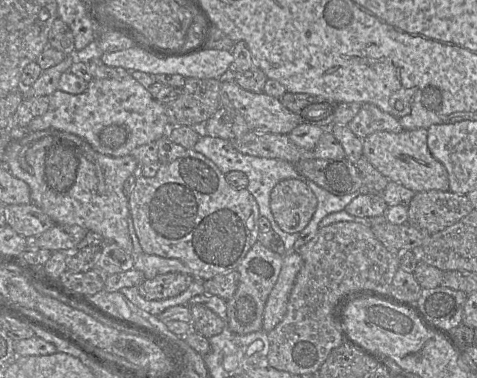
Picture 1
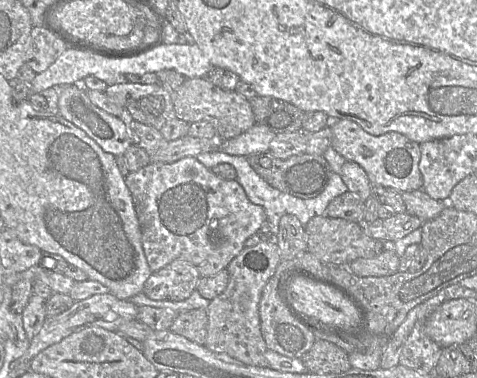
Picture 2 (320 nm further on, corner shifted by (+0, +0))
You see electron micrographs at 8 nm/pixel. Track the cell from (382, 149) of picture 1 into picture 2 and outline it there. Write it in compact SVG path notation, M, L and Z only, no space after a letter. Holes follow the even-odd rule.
M332 120L328 125L333 132L331 146L346 160L358 163L366 172L373 186L383 186L399 192L423 188L419 170L420 144L400 132L387 132L374 136L352 120Z

